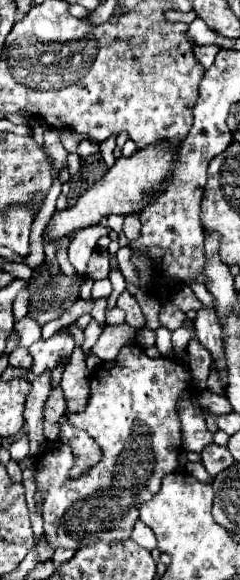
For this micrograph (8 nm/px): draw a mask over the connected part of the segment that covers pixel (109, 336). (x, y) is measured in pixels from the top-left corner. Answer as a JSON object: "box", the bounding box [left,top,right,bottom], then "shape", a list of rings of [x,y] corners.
{"box":[91,323,137,361],"shape":[[[127,323],[123,325],[107,325],[101,333],[101,337],[97,339],[97,343],[93,345],[91,353],[95,353],[101,361],[113,361],[117,357],[117,353],[121,351],[121,347],[125,347],[127,343],[131,343],[137,335],[137,329],[129,327]]]}

